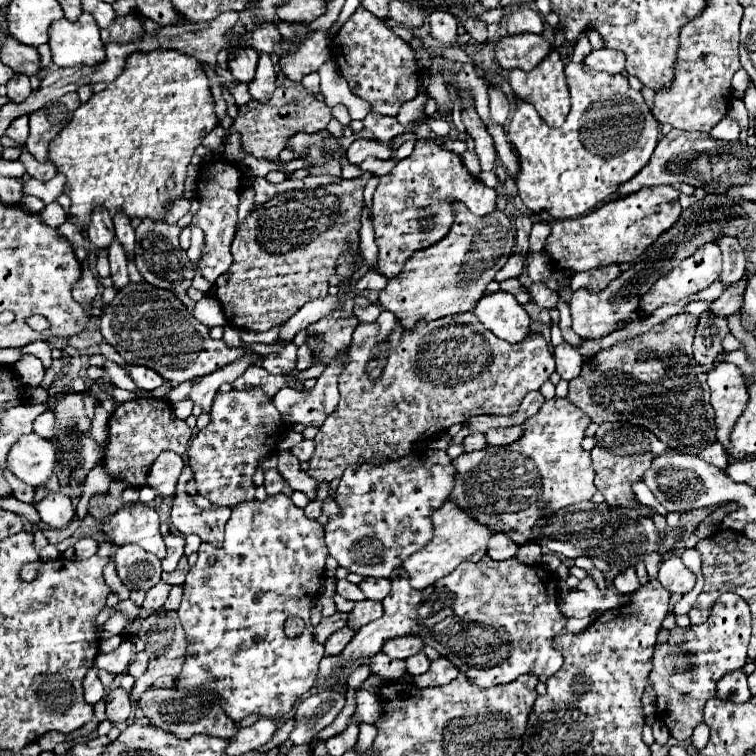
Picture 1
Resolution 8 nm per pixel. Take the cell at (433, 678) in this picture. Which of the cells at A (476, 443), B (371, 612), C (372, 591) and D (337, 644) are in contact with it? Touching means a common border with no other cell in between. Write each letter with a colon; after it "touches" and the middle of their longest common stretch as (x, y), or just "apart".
A: apart
B: apart
C: apart
D: apart

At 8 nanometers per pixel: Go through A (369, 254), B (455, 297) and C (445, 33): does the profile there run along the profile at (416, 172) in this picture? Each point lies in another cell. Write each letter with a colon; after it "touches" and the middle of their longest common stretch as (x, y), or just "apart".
A: touches (374, 238)
B: touches (447, 233)
C: apart

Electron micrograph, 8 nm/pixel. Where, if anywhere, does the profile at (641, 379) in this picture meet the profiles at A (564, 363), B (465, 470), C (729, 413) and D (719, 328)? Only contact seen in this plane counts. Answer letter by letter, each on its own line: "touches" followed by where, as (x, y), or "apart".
A: touches (579, 373)
B: touches (579, 408)
C: touches (711, 406)
D: touches (692, 349)

